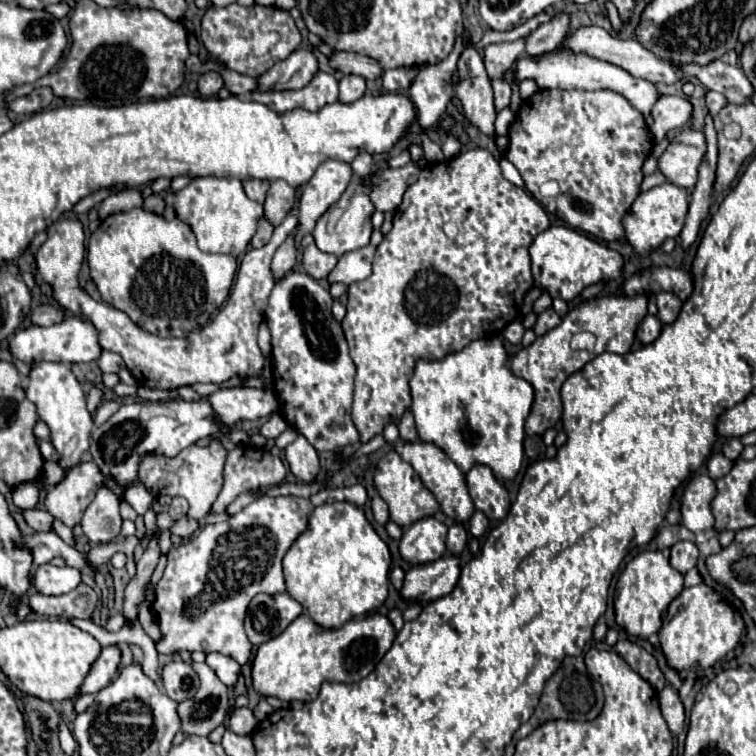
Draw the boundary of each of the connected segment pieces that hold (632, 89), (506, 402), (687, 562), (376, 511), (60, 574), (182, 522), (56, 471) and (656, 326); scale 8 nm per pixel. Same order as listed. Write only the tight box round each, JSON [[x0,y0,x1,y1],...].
[[517,51,659,115],[411,337,533,481],[671,541,699,573],[371,495,389,525],[35,563,81,595],[171,517,199,538],[41,459,65,485],[635,315,661,345]]

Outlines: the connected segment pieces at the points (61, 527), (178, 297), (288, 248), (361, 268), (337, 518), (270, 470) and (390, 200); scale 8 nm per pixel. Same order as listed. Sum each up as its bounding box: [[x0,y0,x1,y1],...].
[[53,521,75,545],[87,209,237,337],[271,237,297,281],[329,245,375,285],[283,503,391,629],[211,445,285,513],[369,163,421,211]]

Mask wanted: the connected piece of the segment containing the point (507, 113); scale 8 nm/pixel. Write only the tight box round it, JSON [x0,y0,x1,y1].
[495,107,515,135]

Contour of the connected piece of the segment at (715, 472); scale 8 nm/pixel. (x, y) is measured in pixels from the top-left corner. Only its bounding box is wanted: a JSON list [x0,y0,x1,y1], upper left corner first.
[706,453,733,480]

